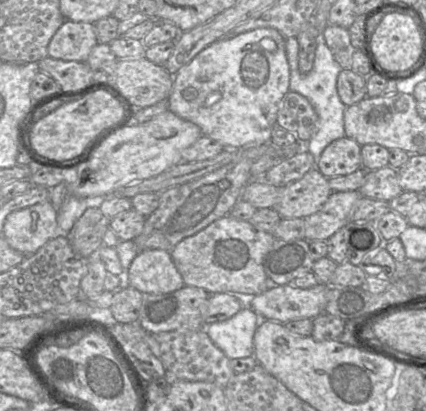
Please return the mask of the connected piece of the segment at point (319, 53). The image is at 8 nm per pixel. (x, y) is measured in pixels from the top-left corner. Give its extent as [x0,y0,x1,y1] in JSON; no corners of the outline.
[285,37,346,161]

